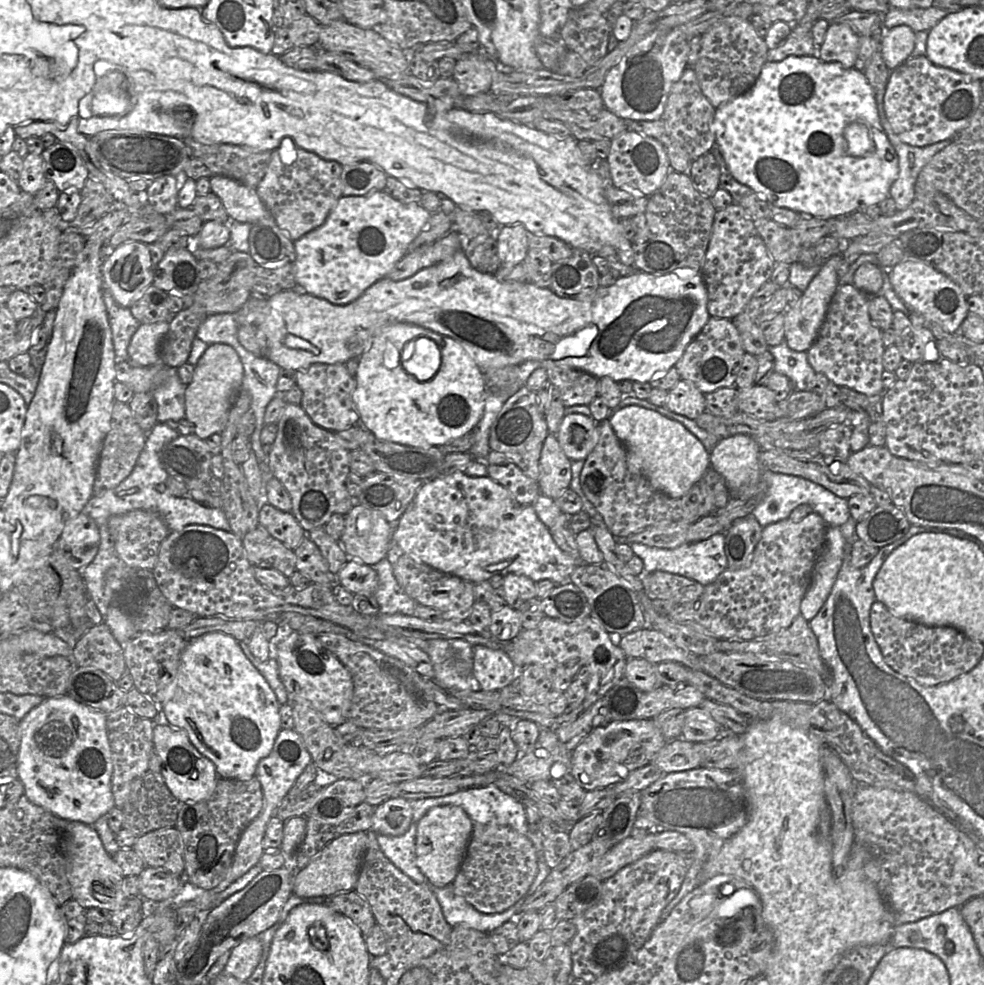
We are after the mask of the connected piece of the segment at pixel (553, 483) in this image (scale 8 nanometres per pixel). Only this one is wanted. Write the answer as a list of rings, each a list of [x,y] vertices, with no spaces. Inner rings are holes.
[[[548,433],[541,450],[538,485],[540,493],[556,500],[570,488],[572,460],[569,459],[554,433]]]

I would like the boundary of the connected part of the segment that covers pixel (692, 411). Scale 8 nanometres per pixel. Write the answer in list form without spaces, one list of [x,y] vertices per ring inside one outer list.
[[[680,379],[668,391],[668,401],[665,407],[672,412],[695,420],[706,411],[706,398],[692,381]]]

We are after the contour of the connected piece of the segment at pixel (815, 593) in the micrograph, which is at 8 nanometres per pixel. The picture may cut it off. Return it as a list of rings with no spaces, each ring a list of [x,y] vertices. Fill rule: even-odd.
[[[828,526],[824,546],[815,563],[809,587],[801,601],[801,615],[809,622],[823,607],[841,569],[847,541],[840,527]]]

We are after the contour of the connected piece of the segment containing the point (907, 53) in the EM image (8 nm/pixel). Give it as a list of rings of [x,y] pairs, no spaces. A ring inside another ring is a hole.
[[[897,25],[885,30],[880,51],[887,67],[894,70],[911,57],[916,42],[916,32],[907,25]]]

